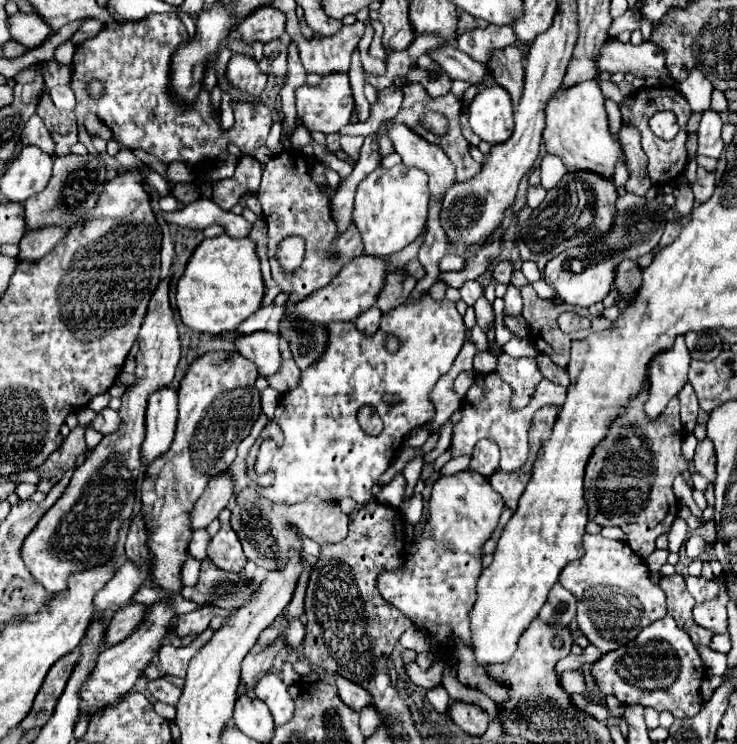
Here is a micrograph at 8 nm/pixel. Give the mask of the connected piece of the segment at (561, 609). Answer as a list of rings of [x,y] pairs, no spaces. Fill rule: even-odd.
[[[559,582],[551,588],[545,606],[539,612],[539,620],[545,624],[557,624],[557,626],[569,626],[575,618],[575,596],[565,590]]]

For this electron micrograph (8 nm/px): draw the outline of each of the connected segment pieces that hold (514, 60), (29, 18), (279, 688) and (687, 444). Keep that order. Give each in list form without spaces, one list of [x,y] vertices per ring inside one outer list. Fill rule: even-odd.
[[[507,46],[499,52],[495,50],[489,62],[493,80],[511,94],[513,106],[519,104],[523,94],[523,58],[525,56],[517,46]]]
[[[17,12],[15,16],[9,16],[9,32],[13,40],[21,42],[25,48],[35,48],[49,38],[51,28],[49,24],[39,20],[37,14]]]
[[[273,672],[265,674],[261,680],[257,680],[253,690],[255,690],[257,698],[269,706],[269,710],[275,718],[275,724],[285,724],[293,716],[293,700],[287,692],[287,686],[283,684],[283,680],[277,674],[273,674]]]
[[[685,434],[683,438],[683,456],[687,462],[693,460],[693,454],[695,454],[695,446],[697,446],[697,440],[693,434]]]

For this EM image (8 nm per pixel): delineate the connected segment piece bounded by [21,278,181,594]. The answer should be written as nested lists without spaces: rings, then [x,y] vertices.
[[[169,278],[159,282],[155,294],[151,296],[149,308],[147,308],[147,316],[143,320],[141,332],[139,332],[139,352],[135,356],[137,368],[135,368],[135,382],[125,390],[125,394],[121,396],[121,426],[117,432],[107,434],[85,458],[85,462],[81,466],[75,468],[71,482],[67,486],[67,490],[63,492],[63,496],[57,500],[57,504],[53,504],[53,508],[39,520],[39,524],[33,528],[33,532],[27,536],[27,540],[23,542],[21,554],[23,560],[29,568],[29,572],[53,594],[59,594],[63,590],[67,590],[67,580],[71,574],[93,568],[93,566],[103,566],[109,560],[115,558],[115,548],[117,548],[117,540],[119,540],[119,530],[123,528],[123,524],[129,520],[131,512],[133,512],[133,504],[135,504],[135,486],[137,486],[137,478],[141,476],[141,460],[139,460],[139,446],[143,442],[145,436],[145,410],[147,410],[147,400],[151,396],[151,392],[157,392],[159,388],[167,386],[173,380],[177,362],[179,362],[179,354],[181,354],[181,344],[179,344],[179,332],[177,332],[177,324],[171,312],[171,304],[169,304]]]

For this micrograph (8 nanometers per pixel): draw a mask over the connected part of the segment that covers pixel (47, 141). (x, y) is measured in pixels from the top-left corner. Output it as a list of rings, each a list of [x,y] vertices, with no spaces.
[[[33,116],[33,118],[25,124],[23,134],[21,134],[21,142],[23,142],[23,146],[35,144],[35,146],[39,146],[43,152],[47,152],[47,154],[53,154],[53,148],[55,148],[53,138],[51,138],[49,130],[45,128],[43,120],[39,120],[39,116]]]

